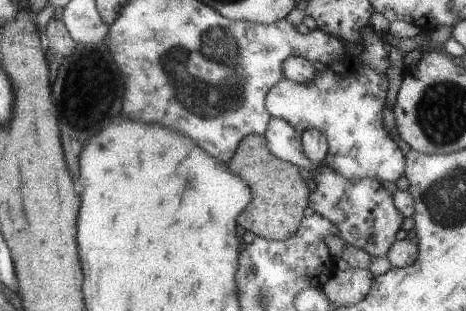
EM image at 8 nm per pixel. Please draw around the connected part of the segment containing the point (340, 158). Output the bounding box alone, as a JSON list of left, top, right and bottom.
[263,50,405,182]

